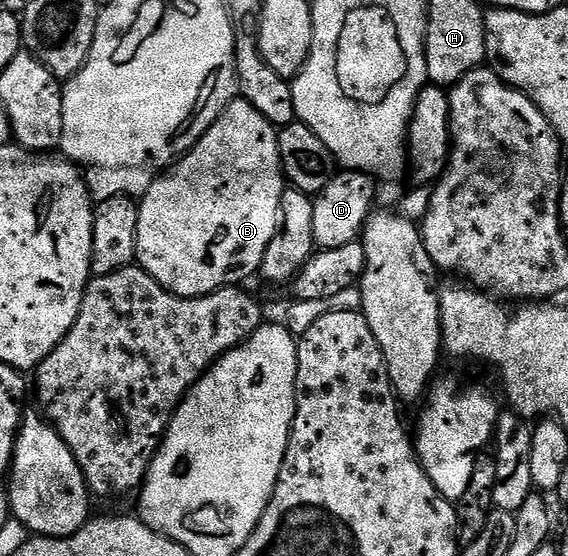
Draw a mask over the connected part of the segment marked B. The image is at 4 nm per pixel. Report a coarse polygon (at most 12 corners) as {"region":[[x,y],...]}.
{"region":[[237,97],[138,202],[136,262],[200,298],[255,275],[286,189]]}

